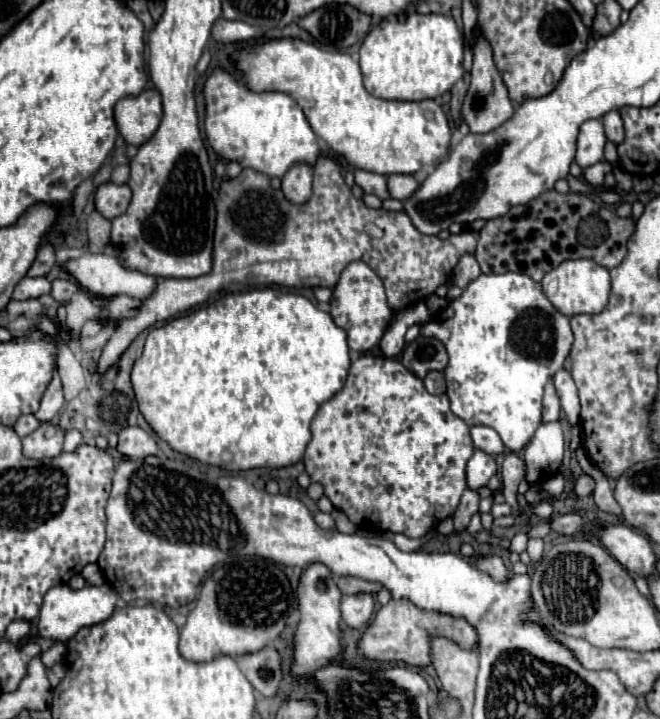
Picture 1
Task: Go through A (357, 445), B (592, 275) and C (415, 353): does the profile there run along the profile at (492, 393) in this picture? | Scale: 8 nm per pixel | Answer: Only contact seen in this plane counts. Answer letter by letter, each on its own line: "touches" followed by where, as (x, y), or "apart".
A: touches (455, 413)
B: touches (553, 304)
C: touches (444, 347)

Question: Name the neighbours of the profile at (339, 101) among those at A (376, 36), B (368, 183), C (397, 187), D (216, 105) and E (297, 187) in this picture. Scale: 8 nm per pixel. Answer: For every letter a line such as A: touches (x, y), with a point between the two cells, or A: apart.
A: touches (386, 98)
B: touches (370, 171)
C: touches (402, 173)
D: touches (274, 91)
E: apart

